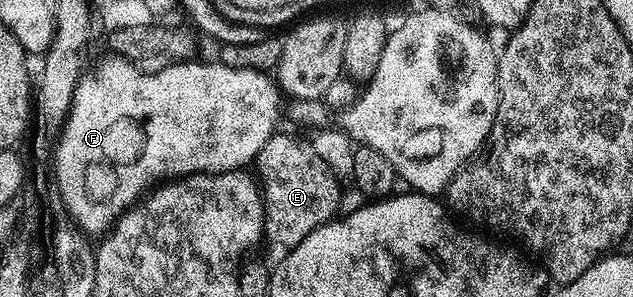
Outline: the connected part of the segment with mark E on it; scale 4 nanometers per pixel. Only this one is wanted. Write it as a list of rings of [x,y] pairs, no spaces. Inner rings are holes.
[[[273,135],[255,157],[253,164],[254,167],[259,167],[257,176],[263,190],[263,209],[267,211],[267,221],[263,231],[268,241],[271,239],[273,243],[280,244],[283,250],[290,250],[298,246],[305,238],[309,238],[313,230],[317,230],[328,220],[336,219],[340,211],[338,208],[341,180],[333,170],[329,170],[329,166],[325,166],[321,154],[313,150],[310,139],[298,140],[295,136]]]

